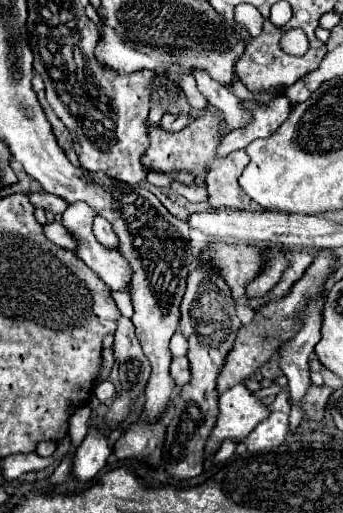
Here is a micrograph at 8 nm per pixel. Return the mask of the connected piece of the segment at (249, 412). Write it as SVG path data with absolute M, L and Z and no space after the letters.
M237 384L219 396L217 424L205 444L205 458L211 458L223 444L223 440L243 440L261 420L265 420L269 408L255 398L245 384Z

